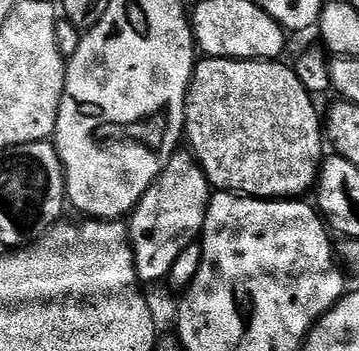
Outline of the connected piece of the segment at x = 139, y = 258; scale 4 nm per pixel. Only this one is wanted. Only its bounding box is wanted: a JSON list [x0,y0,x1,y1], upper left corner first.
[128,149,212,284]

